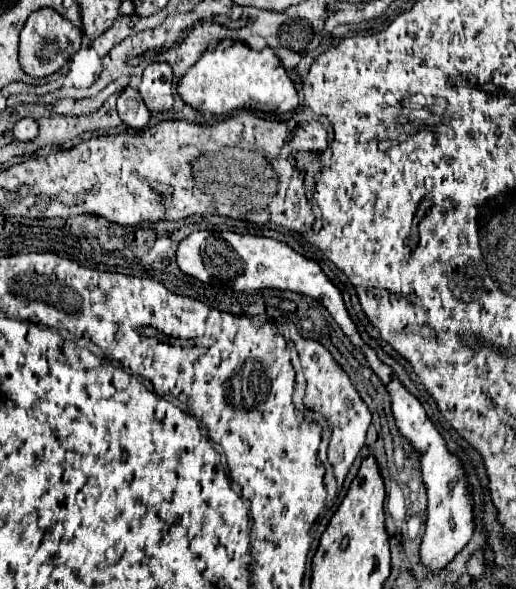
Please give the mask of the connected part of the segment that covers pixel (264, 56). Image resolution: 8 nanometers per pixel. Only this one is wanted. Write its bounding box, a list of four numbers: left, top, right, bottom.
[177,39,299,117]

